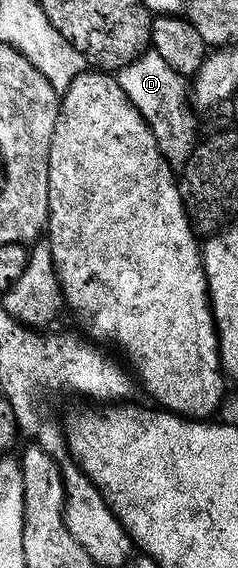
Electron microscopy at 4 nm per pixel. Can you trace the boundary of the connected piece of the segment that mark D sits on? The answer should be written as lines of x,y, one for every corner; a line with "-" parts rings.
145,53
133,63
120,68
118,82
122,93
132,102
136,112
148,122
148,126
160,140
160,151
164,154
164,158
172,164
173,168
183,168
186,160
192,155
192,148
198,142
196,119
186,106
190,91
186,86
185,76
170,69
170,65
162,61
162,57
158,57
155,53

